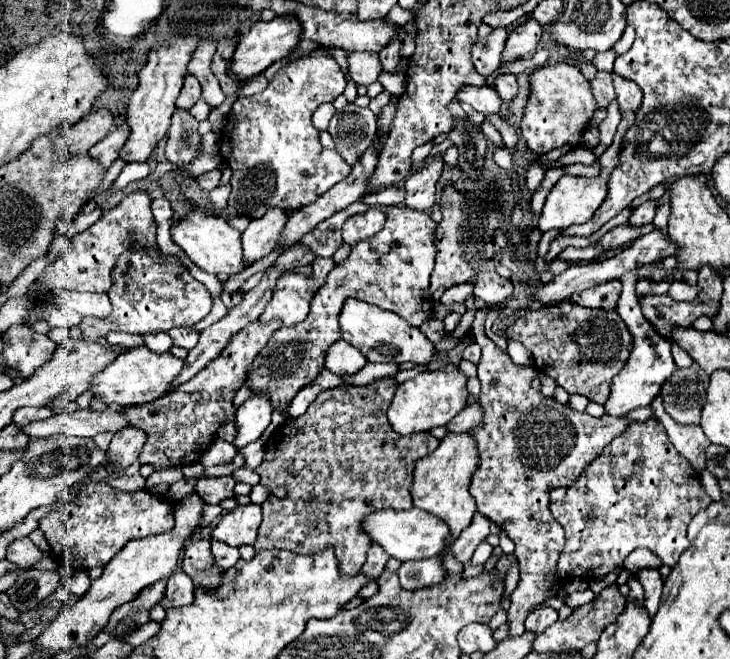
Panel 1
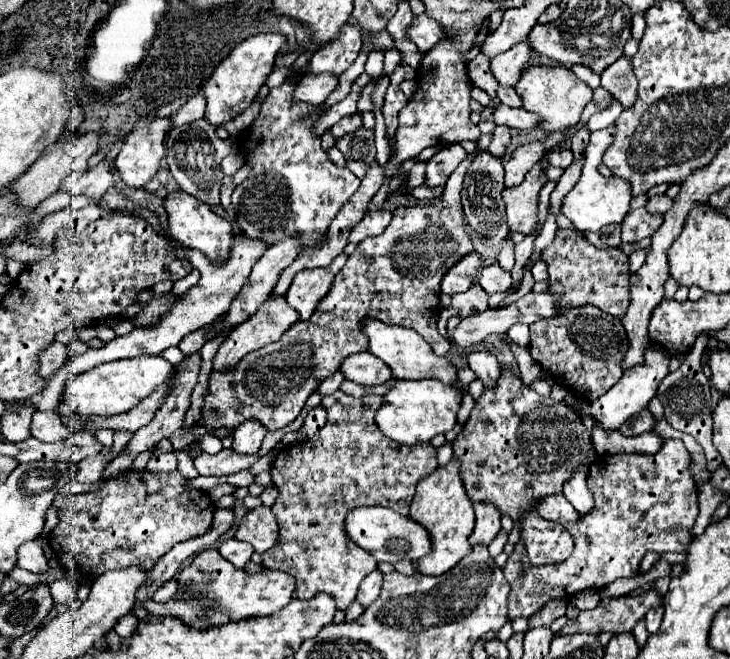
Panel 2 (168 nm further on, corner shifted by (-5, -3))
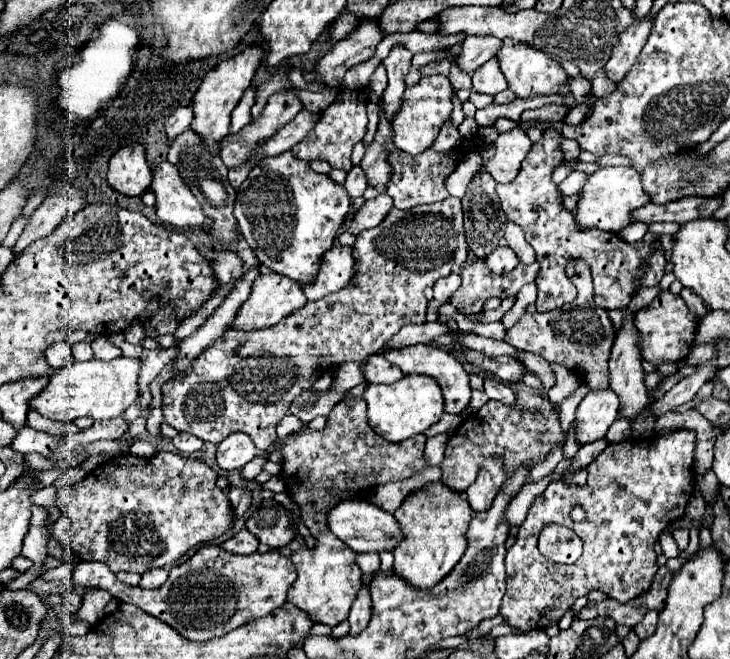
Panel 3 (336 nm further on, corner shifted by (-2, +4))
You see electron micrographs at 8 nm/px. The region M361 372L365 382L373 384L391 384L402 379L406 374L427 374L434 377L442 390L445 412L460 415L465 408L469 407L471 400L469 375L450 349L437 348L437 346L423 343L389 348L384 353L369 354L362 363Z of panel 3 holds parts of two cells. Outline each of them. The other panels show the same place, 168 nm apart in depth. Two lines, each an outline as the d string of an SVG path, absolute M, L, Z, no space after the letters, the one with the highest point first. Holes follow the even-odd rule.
M420 343L408 347L389 348L385 350L383 356L391 364L398 366L404 375L417 373L434 377L444 395L445 412L460 415L465 408L469 407L471 400L469 375L464 370L461 361L453 355L452 350Z
M383 353L369 354L362 363L361 372L365 382L391 384L402 379L402 370L384 358Z

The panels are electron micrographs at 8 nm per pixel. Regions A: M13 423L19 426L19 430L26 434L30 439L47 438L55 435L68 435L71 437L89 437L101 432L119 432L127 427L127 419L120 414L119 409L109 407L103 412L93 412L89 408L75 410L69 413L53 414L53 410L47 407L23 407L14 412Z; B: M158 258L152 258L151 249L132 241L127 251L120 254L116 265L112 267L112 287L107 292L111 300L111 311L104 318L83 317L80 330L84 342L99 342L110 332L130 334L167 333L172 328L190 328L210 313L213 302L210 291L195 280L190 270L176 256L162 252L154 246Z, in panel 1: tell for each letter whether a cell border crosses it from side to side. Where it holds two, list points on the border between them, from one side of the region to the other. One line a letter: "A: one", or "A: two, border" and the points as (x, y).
A: two, border (53, 414), (44, 419), (25, 423), (19, 427)
B: one

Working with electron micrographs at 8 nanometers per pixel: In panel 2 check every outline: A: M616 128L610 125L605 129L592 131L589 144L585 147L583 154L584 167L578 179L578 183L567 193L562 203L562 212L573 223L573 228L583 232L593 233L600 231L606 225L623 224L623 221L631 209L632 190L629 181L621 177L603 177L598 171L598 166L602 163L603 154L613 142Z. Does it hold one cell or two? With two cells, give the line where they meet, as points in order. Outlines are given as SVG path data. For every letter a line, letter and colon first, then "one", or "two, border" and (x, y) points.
A: one

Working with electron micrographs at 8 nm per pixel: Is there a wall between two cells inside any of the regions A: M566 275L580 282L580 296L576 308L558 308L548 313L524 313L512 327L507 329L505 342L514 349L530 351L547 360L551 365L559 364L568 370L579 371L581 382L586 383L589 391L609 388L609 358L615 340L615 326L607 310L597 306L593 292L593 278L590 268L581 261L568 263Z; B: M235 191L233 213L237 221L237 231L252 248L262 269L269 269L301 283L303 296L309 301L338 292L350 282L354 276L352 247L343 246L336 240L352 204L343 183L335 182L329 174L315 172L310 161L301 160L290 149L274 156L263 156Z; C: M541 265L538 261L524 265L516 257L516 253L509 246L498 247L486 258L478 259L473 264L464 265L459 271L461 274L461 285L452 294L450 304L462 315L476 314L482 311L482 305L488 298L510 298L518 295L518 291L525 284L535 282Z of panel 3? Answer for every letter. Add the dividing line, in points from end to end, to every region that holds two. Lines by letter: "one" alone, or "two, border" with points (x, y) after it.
A: one
B: two, border (336, 240), (320, 258), (317, 273), (312, 281), (301, 283)
C: two, border (483, 259), (488, 270), (498, 275), (505, 274), (520, 263)

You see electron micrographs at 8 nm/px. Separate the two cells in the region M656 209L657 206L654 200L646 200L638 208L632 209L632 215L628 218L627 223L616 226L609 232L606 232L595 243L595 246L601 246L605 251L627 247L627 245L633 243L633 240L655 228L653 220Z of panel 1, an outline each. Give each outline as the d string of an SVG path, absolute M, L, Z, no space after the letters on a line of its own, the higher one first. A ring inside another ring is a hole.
M646 200L638 208L632 209L632 215L628 218L628 224L634 228L642 228L653 223L657 206L654 200Z
M625 223L606 232L606 234L595 243L595 246L601 246L605 251L615 248L625 248L627 245L633 243L633 240L649 233L653 228L655 228L654 223L647 224L642 228L634 228L634 226Z

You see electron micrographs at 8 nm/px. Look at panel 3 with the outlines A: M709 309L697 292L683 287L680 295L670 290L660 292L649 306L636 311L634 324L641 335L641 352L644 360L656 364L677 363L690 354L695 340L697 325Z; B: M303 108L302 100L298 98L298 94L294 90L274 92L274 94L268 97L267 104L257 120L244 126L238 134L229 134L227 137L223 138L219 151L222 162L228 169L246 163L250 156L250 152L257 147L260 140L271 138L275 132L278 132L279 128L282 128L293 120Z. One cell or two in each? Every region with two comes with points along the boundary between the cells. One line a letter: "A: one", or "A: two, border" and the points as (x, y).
A: two, border (680, 294), (686, 305), (700, 319)
B: one

